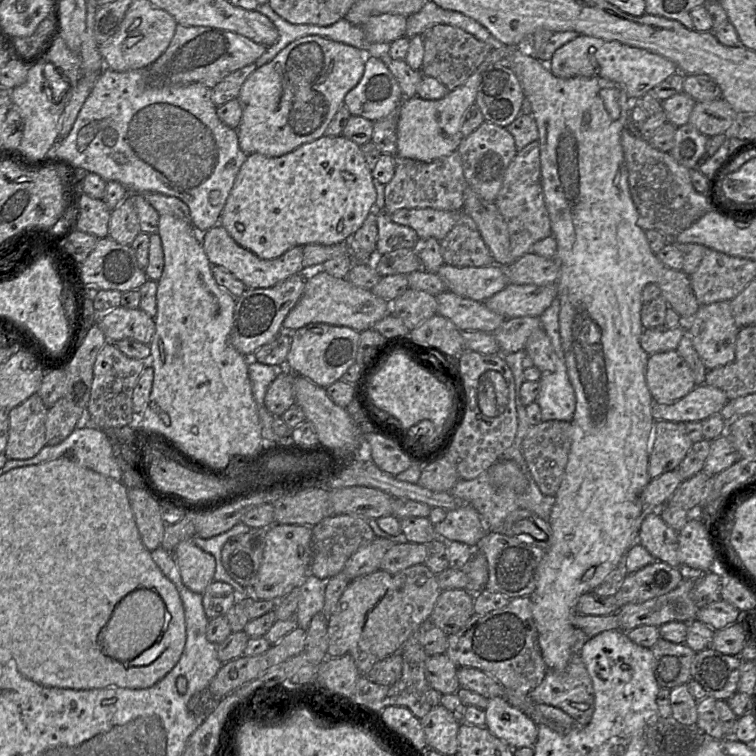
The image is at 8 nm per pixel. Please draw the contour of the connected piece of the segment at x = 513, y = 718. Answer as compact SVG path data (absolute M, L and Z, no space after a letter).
M503 696L489 699L485 714L486 728L513 750L534 746L536 723Z

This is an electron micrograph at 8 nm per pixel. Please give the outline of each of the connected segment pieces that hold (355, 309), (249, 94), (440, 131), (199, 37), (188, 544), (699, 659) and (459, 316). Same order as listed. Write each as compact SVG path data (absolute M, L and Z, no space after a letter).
M322 269L305 271L303 294L282 323L282 331L293 332L310 323L326 323L352 328L358 332L373 328L374 324L390 313L390 303L371 290L358 288L347 278L336 278Z
M318 35L294 40L271 61L257 68L237 97L242 118L237 128L239 146L248 155L285 155L325 135L345 95L360 81L366 55L359 49Z
M495 44L494 49L478 66L467 81L455 88L441 99L424 100L418 96L403 98L400 104L400 115L397 125L397 155L422 162L432 162L447 156L458 149L464 138L461 133L462 117L466 110L475 103L482 80L482 73L496 62L505 61L509 67L512 49L520 46Z
M177 24L168 48L146 68L146 84L161 88L200 83L212 89L232 72L255 63L266 48L231 31L205 26L184 27Z
M186 539L176 546L173 557L183 584L192 592L203 594L214 581L216 562L213 555L199 548L192 539Z
M711 647L696 652L692 664L692 679L716 700L727 700L738 691L739 656L720 653Z
M445 291L436 295L437 314L452 321L460 331L493 333L506 318L491 311L483 302Z

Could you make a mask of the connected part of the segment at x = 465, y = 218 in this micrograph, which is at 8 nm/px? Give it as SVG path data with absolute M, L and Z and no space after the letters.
M463 210L458 221L440 241L444 263L457 267L482 267L494 263L475 222Z

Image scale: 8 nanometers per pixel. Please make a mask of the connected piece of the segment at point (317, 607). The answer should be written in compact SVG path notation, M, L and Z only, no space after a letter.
M308 573L299 586L300 601L295 612L295 620L298 627L307 631L312 617L322 611L324 594L329 580L330 578L319 579Z

